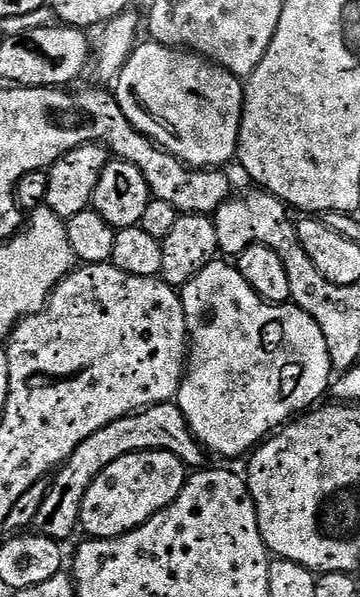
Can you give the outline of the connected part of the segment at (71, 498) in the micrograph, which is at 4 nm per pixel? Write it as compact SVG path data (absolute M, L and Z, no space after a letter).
M162 401L160 405L149 405L137 413L130 413L127 417L121 417L101 427L101 431L89 435L89 439L82 441L67 456L67 460L58 466L57 472L50 478L45 499L41 499L41 507L37 507L34 532L42 533L43 536L51 537L60 543L66 542L70 538L67 536L74 529L80 528L81 503L93 479L101 475L101 471L105 471L109 463L130 453L148 453L149 451L171 453L188 467L199 467L204 464L205 450L191 432L189 423L183 412L179 410L178 404Z

